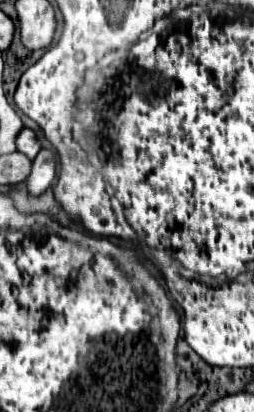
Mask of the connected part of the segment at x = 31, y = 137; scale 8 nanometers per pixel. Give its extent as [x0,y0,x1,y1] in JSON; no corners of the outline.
[17,129,41,157]

